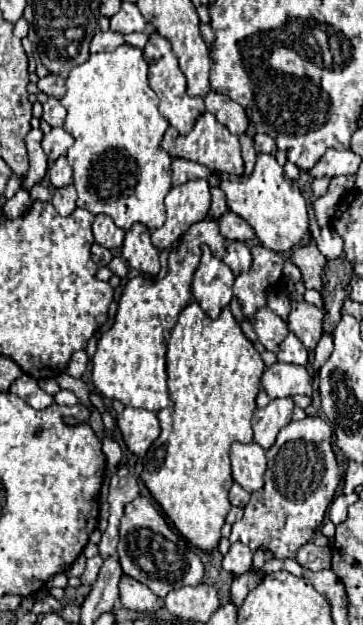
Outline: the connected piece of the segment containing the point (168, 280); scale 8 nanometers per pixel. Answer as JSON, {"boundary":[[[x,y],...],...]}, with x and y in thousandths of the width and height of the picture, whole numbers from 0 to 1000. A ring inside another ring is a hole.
{"boundary":[[[567,347],[545,357],[534,357],[490,386],[485,395],[468,395],[468,408],[463,408],[463,437],[452,446],[397,446],[397,443],[369,443],[347,453],[331,482],[325,482],[325,501],[320,510],[309,517],[303,526],[292,526],[275,542],[270,542],[270,558],[259,565],[259,594],[253,594],[253,606],[259,606],[259,619],[281,635],[298,638],[325,638],[353,651],[386,651],[386,654],[408,654],[408,658],[441,658],[441,654],[474,654],[474,642],[463,632],[463,619],[457,619],[457,552],[463,552],[463,539],[468,539],[468,526],[474,520],[490,514],[496,498],[523,485],[529,478],[529,466],[523,466],[523,453],[529,453],[529,440],[551,421],[551,408],[556,408],[556,392],[579,394],[584,403],[592,402],[592,411],[612,413],[623,402],[623,382],[606,376],[601,370],[601,354],[584,347]]]}

